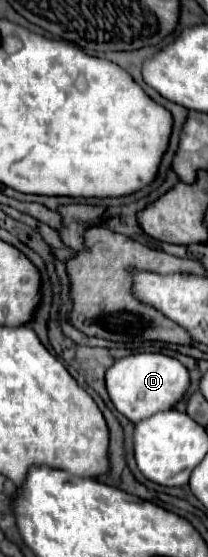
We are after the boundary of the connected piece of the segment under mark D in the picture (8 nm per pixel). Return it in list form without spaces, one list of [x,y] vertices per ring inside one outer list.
[[[134,353],[126,355],[106,371],[106,391],[114,407],[132,423],[146,419],[158,411],[168,411],[188,389],[190,377],[186,367],[162,353]]]

